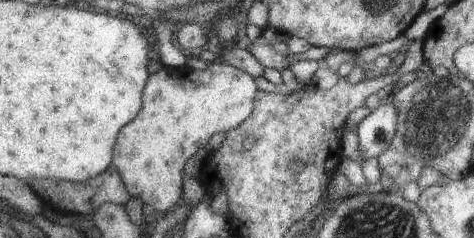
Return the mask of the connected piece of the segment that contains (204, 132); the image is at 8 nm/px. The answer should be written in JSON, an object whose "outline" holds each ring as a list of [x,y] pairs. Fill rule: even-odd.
{"outline":[[[221,61],[210,62],[206,69],[193,70],[190,67],[170,68],[162,66],[149,76],[143,88],[142,108],[118,133],[112,164],[133,200],[147,203],[153,209],[171,212],[182,203],[182,173],[185,163],[201,147],[209,143],[211,135],[236,129],[253,113],[257,85],[248,73]]]}

